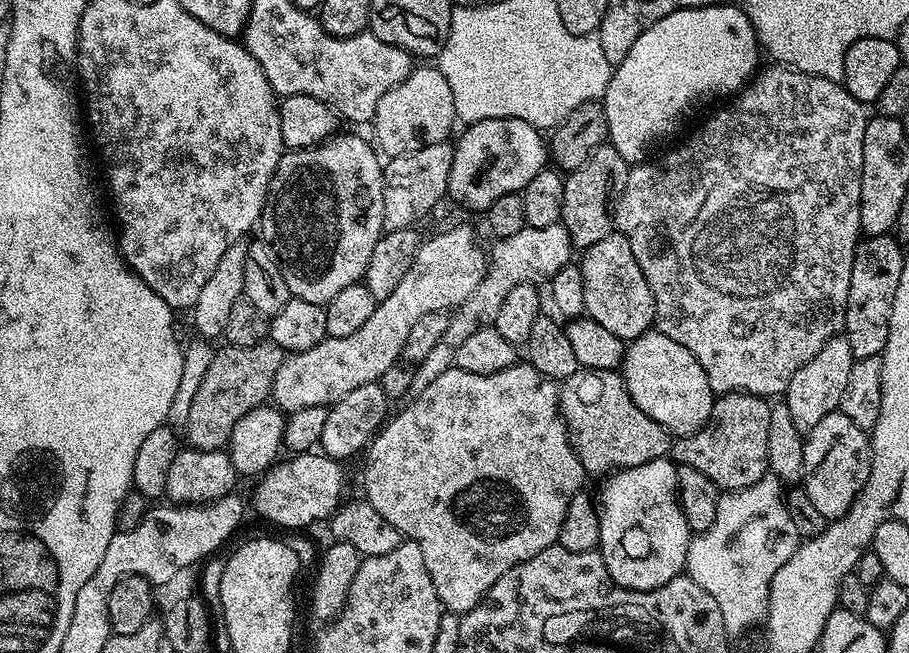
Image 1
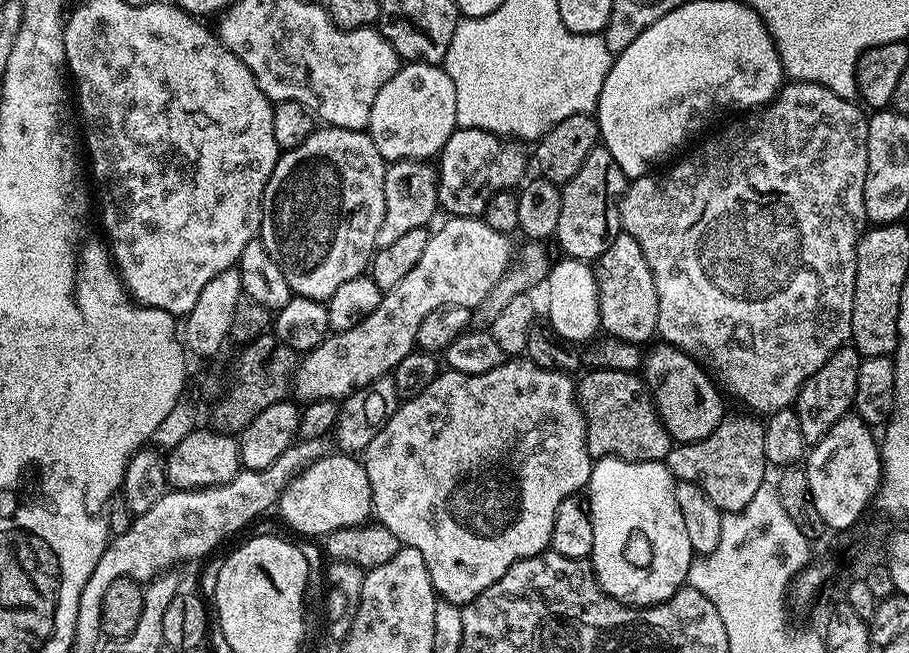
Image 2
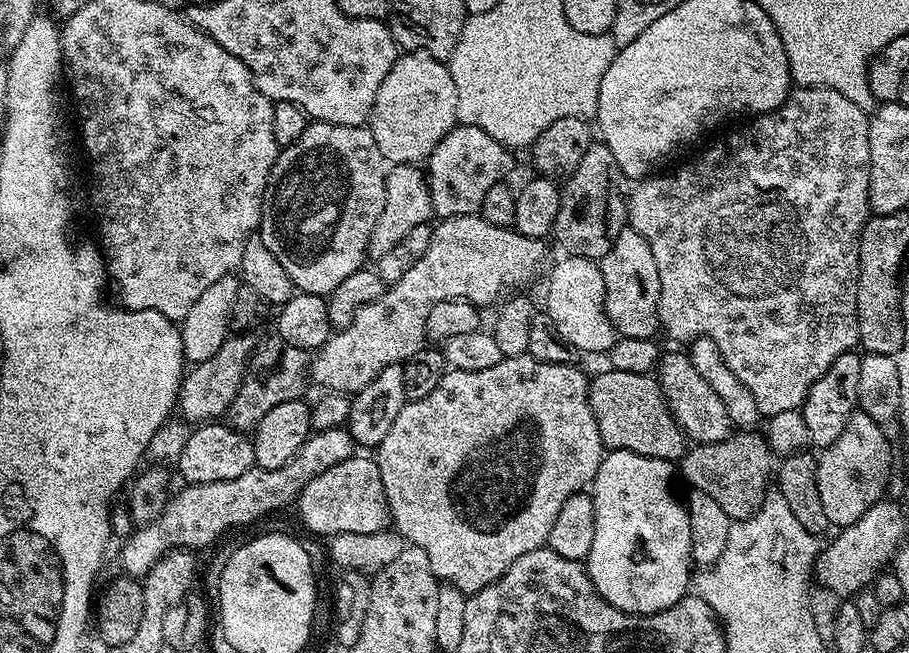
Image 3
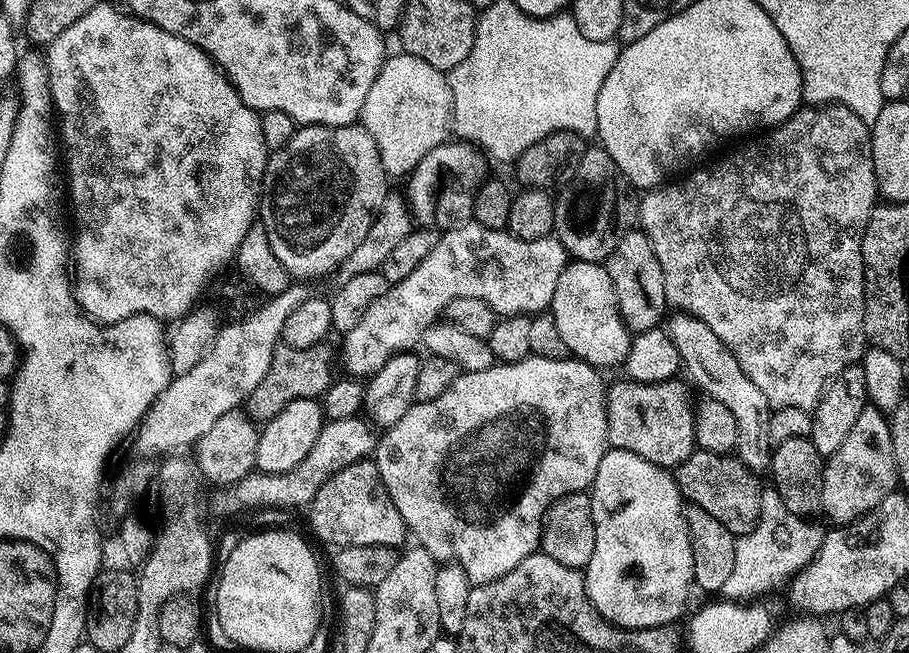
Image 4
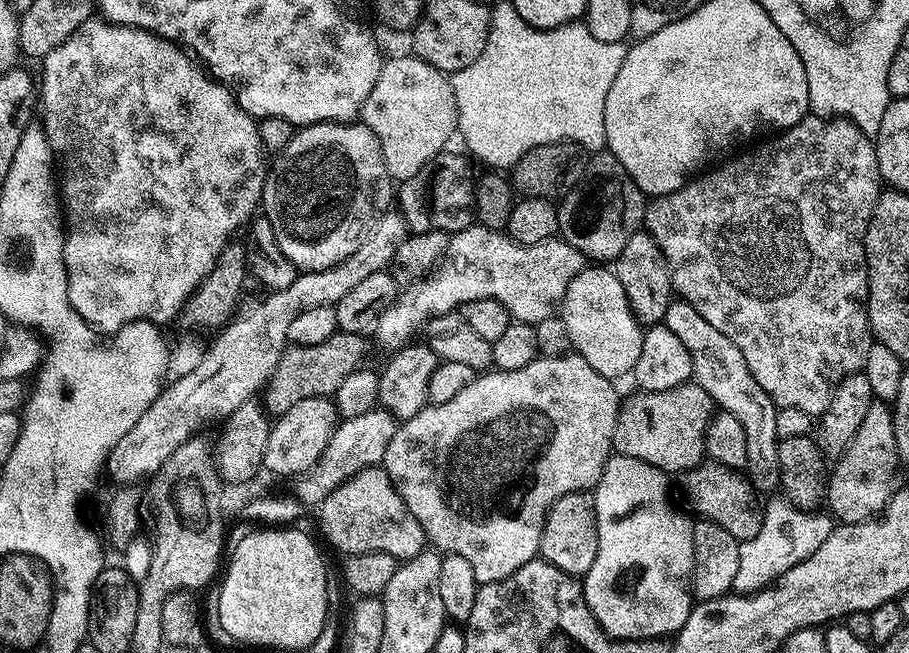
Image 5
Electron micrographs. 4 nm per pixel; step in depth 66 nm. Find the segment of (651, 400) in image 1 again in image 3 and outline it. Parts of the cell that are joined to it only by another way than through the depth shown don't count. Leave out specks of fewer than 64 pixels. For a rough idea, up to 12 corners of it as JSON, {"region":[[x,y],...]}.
{"region":[[683,351],[654,375],[689,441],[716,444],[730,421],[714,386]]}

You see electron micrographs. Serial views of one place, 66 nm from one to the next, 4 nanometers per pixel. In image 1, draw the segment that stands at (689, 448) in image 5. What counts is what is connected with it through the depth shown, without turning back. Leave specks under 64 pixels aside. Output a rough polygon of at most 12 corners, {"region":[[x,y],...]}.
{"region":[[580,367],[560,417],[589,477],[663,460],[673,437],[619,371]]}

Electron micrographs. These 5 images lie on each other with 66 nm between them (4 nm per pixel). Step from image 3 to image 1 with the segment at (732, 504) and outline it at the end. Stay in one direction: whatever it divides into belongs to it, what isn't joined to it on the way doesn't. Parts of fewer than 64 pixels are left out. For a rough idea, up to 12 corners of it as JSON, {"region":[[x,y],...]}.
{"region":[[749,392],[712,401],[712,419],[671,459],[717,489],[769,475],[772,404]]}

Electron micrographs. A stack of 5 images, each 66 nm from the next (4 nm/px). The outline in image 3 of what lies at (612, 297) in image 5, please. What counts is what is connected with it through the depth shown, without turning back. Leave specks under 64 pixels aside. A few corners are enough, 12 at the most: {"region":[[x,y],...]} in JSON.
{"region":[[562,256],[545,311],[581,353],[607,353],[616,331],[599,265]]}

